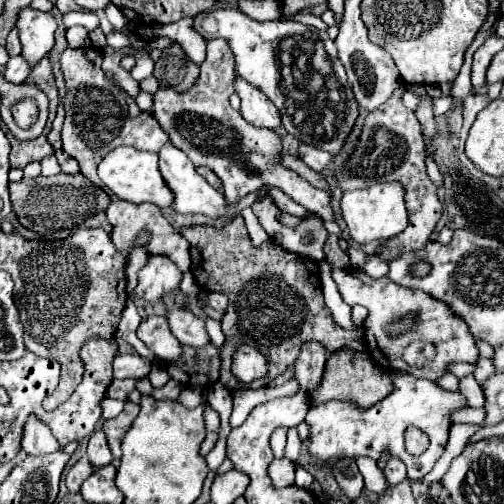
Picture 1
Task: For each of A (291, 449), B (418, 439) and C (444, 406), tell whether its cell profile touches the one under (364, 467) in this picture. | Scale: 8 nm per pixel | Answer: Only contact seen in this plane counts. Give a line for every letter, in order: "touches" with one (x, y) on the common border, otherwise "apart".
A: apart
B: apart
C: touches (366, 457)

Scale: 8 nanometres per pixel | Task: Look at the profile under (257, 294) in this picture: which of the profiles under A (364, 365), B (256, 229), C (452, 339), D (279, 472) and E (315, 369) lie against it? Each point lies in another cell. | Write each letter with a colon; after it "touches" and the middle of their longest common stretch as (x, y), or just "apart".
A: touches (347, 350)
B: touches (249, 234)
C: touches (364, 344)
D: apart
E: touches (309, 341)

